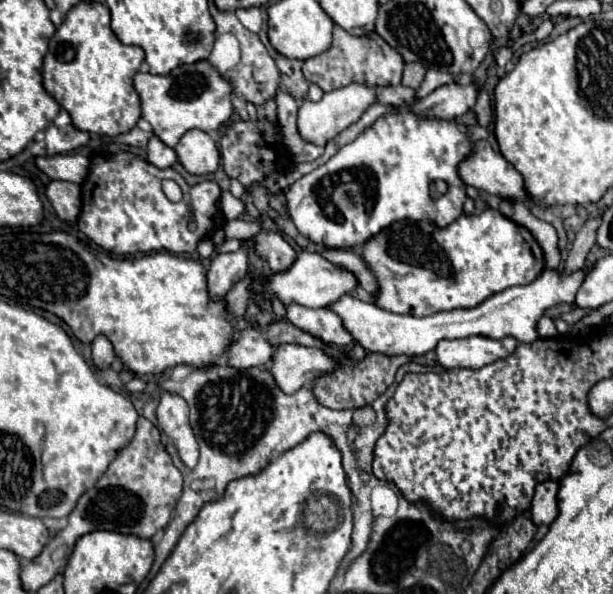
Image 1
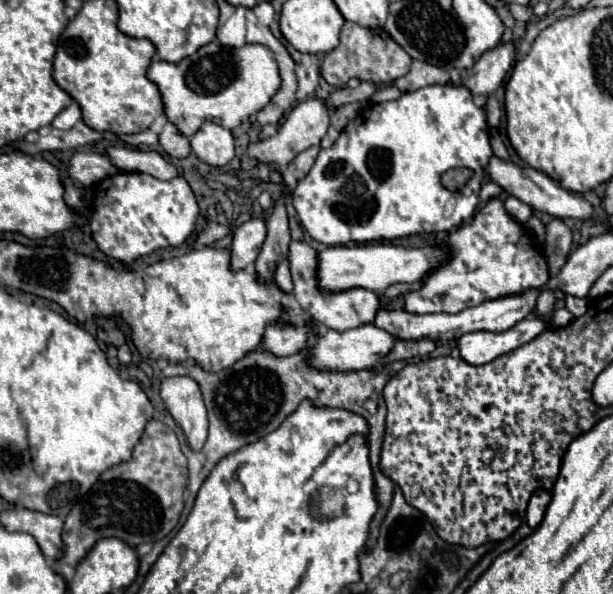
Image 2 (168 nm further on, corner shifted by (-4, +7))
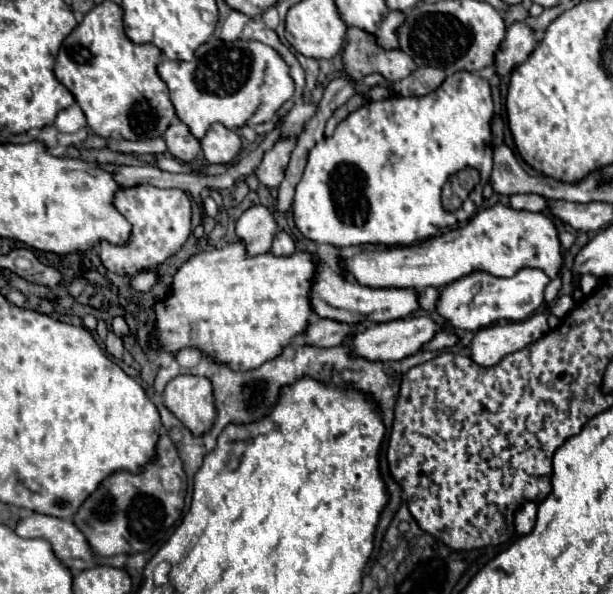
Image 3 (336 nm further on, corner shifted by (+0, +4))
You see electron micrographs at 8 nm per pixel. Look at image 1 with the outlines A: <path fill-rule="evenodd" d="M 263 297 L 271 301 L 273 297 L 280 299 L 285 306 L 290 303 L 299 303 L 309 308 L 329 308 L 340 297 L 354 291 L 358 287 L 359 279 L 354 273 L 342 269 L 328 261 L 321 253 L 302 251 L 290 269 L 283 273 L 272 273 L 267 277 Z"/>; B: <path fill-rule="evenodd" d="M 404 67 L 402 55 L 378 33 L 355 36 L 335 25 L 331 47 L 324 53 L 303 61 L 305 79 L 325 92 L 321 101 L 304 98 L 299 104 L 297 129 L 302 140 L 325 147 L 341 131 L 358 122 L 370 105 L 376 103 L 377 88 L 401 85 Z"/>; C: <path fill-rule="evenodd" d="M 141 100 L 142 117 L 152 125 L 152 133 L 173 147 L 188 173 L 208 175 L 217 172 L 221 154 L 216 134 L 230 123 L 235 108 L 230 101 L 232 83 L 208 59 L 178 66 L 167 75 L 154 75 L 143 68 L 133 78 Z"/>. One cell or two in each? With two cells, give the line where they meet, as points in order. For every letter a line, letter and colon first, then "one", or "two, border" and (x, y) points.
A: one
B: two, border (377, 87), (353, 82), (325, 92)
C: two, border (215, 135), (199, 128), (191, 128), (179, 139), (174, 147)

